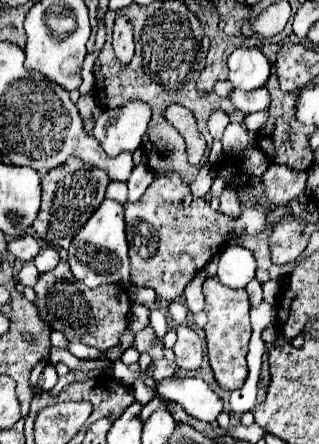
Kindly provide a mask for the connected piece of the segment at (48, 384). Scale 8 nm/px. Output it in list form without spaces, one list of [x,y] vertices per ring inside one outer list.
[[[49,363],[47,369],[43,371],[43,375],[39,377],[37,387],[39,387],[41,391],[51,391],[51,389],[55,387],[55,383],[57,383],[57,371],[55,371],[55,367]]]

